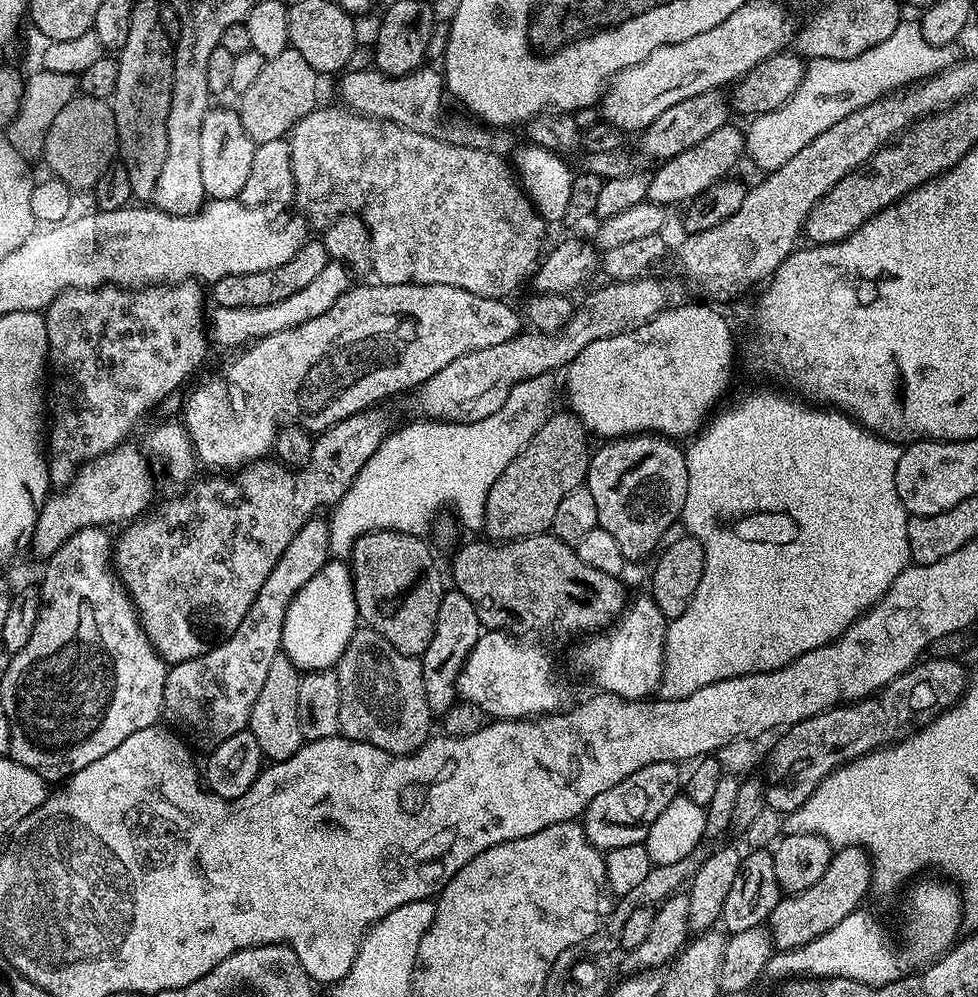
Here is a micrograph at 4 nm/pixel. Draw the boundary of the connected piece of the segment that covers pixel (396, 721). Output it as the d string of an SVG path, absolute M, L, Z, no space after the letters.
M360 626L350 638L335 673L342 690L342 706L338 706L339 735L345 740L378 746L378 750L386 750L395 756L410 756L430 738L428 727L432 724L434 713L426 698L424 666L417 657L394 650L394 646L390 646L382 634L367 626Z

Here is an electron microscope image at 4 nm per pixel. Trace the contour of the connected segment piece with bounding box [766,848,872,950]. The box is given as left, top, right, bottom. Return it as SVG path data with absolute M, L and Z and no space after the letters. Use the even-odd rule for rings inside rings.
M842 848L833 851L830 866L826 866L826 874L810 886L810 890L793 892L785 895L774 906L768 915L766 927L772 936L773 945L777 949L797 948L814 942L826 930L834 930L842 918L861 907L864 895L872 888L872 860L862 848Z

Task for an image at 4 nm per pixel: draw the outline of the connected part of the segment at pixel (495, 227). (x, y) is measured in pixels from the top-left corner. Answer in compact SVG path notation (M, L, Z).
M318 106L306 118L302 118L292 128L290 147L292 150L292 173L296 178L295 195L300 195L300 204L316 220L332 222L337 217L358 214L372 236L371 271L376 271L375 279L382 284L429 284L430 286L458 286L478 294L482 298L504 300L508 295L536 272L542 260L544 248L544 228L546 221L536 212L529 196L521 187L513 165L505 157L489 152L486 148L465 148L462 144L447 144L433 136L418 134L406 126L398 126L389 120L375 120L372 116L358 116L343 107L324 108Z

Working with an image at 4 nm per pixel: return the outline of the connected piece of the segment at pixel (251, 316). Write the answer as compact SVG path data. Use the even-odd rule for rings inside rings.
M328 262L328 265L309 282L308 288L300 288L297 292L292 292L289 296L278 298L275 303L266 306L254 308L221 308L215 309L216 313L210 316L210 336L213 341L216 340L224 348L236 348L239 344L242 346L251 345L253 342L265 340L270 334L278 334L282 330L290 330L294 326L302 326L306 322L310 322L314 318L318 318L318 314L326 314L326 310L330 310L334 306L334 302L338 302L338 298L342 298L344 293L350 287L350 270L347 265L338 262Z

